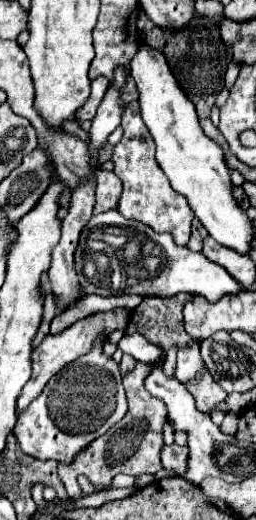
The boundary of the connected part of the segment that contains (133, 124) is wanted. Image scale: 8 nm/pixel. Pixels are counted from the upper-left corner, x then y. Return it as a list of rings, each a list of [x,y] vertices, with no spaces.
[[[132,101],[125,107],[121,127],[123,127],[123,139],[115,145],[111,159],[115,163],[113,173],[123,183],[123,191],[119,197],[119,211],[125,217],[135,217],[145,225],[161,227],[161,231],[169,231],[175,239],[187,241],[191,237],[191,221],[195,213],[191,213],[187,199],[171,189],[165,173],[159,169],[155,161],[155,143],[141,118],[138,101]]]

